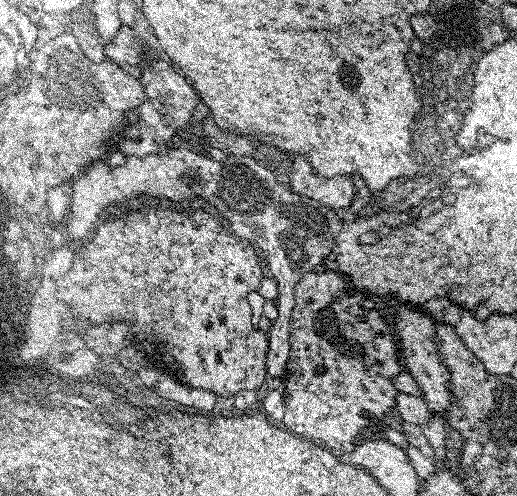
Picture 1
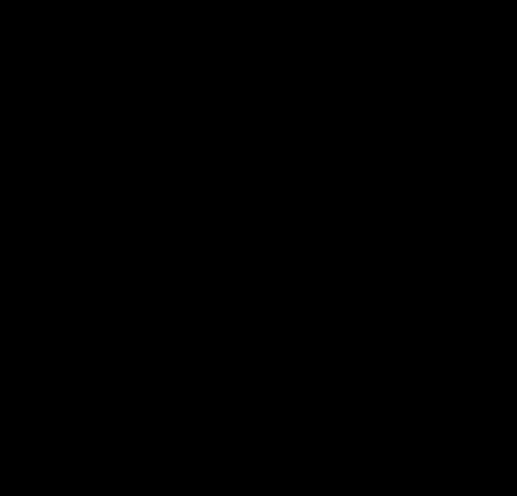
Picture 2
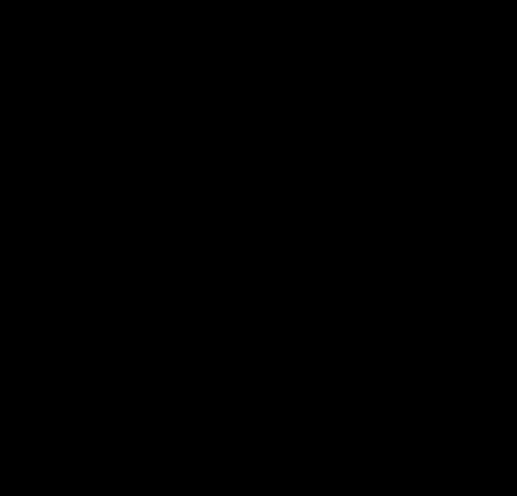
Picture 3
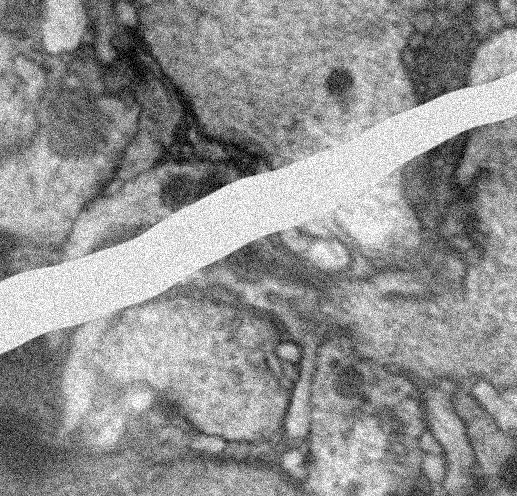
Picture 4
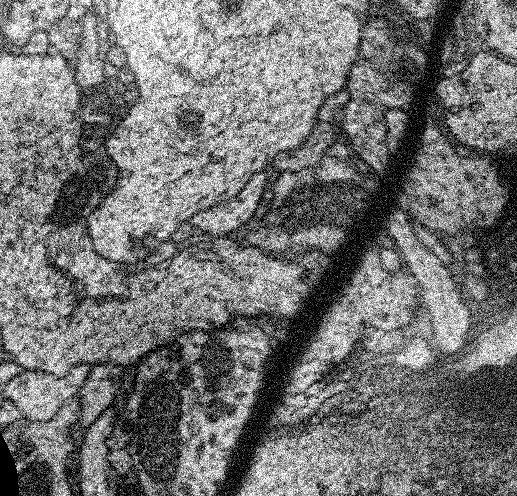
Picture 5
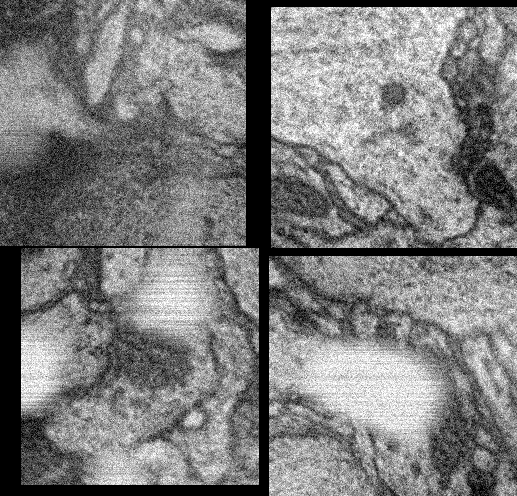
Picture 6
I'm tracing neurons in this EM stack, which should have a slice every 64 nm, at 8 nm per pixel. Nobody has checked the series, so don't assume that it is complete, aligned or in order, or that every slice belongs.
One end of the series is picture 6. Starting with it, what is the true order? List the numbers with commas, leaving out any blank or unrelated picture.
6, 5, 4, 1

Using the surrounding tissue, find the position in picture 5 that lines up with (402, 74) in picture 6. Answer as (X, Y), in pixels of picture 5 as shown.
(180, 104)

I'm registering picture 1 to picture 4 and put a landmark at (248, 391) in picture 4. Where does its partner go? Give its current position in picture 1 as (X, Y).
(232, 330)

